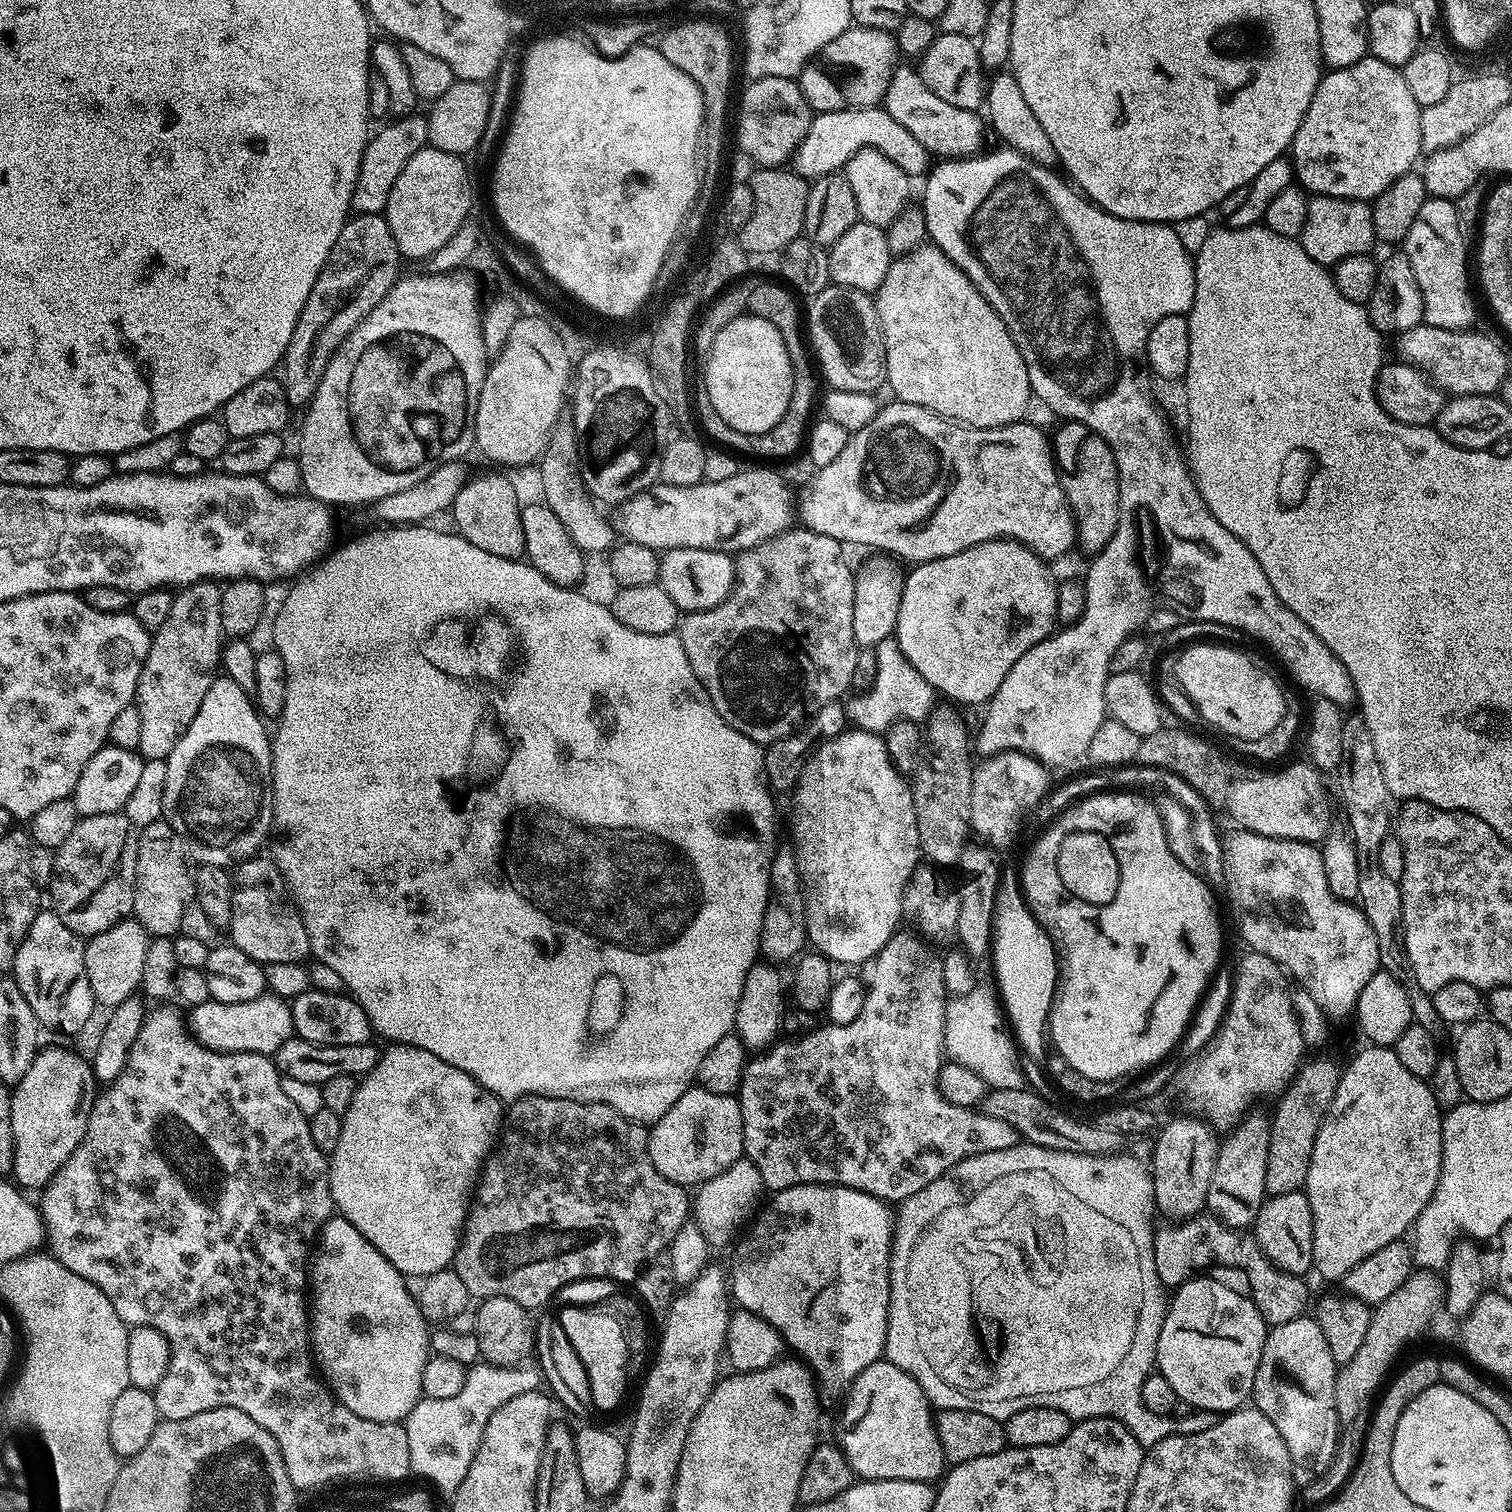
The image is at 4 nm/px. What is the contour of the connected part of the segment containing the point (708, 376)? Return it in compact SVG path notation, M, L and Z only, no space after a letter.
M751 314L734 318L718 331L706 359L708 365L704 368L702 384L722 422L742 434L757 436L769 432L782 414L786 414L792 393L790 354L786 354L782 334L778 334L778 330L774 330L766 318Z

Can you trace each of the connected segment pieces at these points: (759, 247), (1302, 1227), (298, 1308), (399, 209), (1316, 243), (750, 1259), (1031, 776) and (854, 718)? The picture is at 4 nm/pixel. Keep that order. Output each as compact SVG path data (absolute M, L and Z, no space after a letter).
M760 166L755 170L757 172L747 181L754 194L754 214L750 214L750 222L738 230L738 239L748 253L782 252L803 233L810 184L805 177L784 166Z
M1307 1192L1268 1196L1256 1215L1254 1239L1260 1252L1275 1268L1291 1276L1307 1277L1307 1272L1313 1271L1314 1254L1314 1222Z
M156 1006L153 1012L151 1009L145 1015L142 1030L138 1030L138 1038L134 1038L130 1046L121 1073L91 1103L82 1142L39 1193L38 1207L44 1219L47 1251L62 1262L66 1270L74 1270L78 1278L94 1282L94 1286L110 1298L110 1306L118 1310L118 1318L122 1318L125 1324L150 1326L164 1334L170 1346L170 1366L166 1370L166 1378L162 1378L154 1389L157 1417L165 1420L194 1418L194 1414L202 1414L202 1410L215 1408L237 1408L242 1410L242 1414L250 1414L250 1418L254 1418L254 1422L258 1422L258 1426L266 1429L278 1442L290 1482L298 1490L316 1488L343 1476L360 1476L356 1478L371 1478L376 1482L402 1479L412 1472L410 1442L406 1442L403 1423L374 1422L354 1414L354 1410L332 1395L331 1388L314 1367L310 1347L310 1308L306 1303L306 1285L310 1280L306 1261L310 1256L308 1243L317 1239L324 1223L334 1215L328 1181L329 1157L314 1146L308 1117L294 1106L294 1102L290 1102L290 1098L286 1098L275 1059L256 1052L222 1052L207 1048L190 1031L185 1017L184 1020L180 1017L179 1007L164 1007L168 1006Z
M425 146L410 158L410 162L406 162L402 174L394 178L394 190L390 190L390 198L382 215L389 224L390 234L397 244L399 255L405 261L406 259L427 261L428 257L434 254L434 250L442 250L447 240L454 238L456 231L469 219L468 211L472 208L472 184L468 181L468 168L464 163L461 157L446 150Z
M1313 195L1306 210L1306 226L1299 236L1299 242L1314 258L1314 262L1335 266L1339 260L1351 256L1366 256L1377 243L1374 223L1371 221L1372 205L1363 200L1347 200L1337 196Z
M796 1184L792 1188L782 1188L775 1193L772 1201L763 1205L762 1211L755 1217L754 1223L747 1229L748 1237L735 1245L736 1253L732 1256L732 1272L730 1268L730 1296L736 1300L741 1309L756 1312L780 1332L789 1349L792 1348L797 1357L812 1369L817 1381L828 1388L847 1389L852 1379L866 1366L884 1356L884 1343L888 1333L888 1307L890 1306L890 1269L892 1267L892 1241L894 1239L894 1212L885 1201L877 1196L859 1192L853 1188L843 1188L837 1184Z
M997 752L994 756L983 757L972 770L971 831L986 836L993 849L1006 847L1019 834L1024 815L1049 795L1047 771L1049 769L1040 760L1024 752Z
M894 634L882 638L881 642L874 646L874 651L877 656L874 681L867 690L861 691L851 703L847 703L849 721L861 731L877 734L883 733L889 725L898 720L912 720L916 723L925 721L936 704L935 689L911 666Z

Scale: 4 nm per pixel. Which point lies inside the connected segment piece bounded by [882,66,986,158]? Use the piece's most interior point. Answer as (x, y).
(952, 132)

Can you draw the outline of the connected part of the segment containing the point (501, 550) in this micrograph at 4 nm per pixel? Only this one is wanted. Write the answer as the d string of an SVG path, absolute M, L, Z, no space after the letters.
M480 476L477 480L469 479L464 489L454 498L450 509L450 517L456 525L455 531L466 538L474 546L486 550L486 554L498 554L498 558L510 558L519 560L524 556L524 535L522 534L522 522L520 521L520 509L522 500L516 497L516 488L504 476Z

